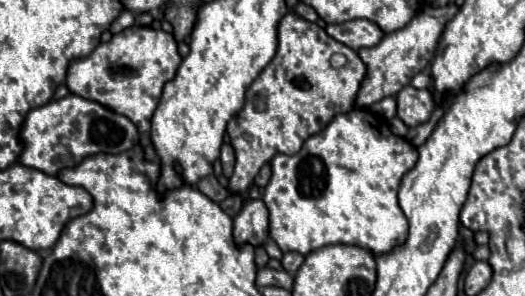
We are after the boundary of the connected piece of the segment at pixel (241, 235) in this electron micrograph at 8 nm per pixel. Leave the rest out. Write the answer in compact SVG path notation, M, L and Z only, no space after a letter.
M250 199L234 217L236 243L262 245L268 235L268 209L262 199Z

